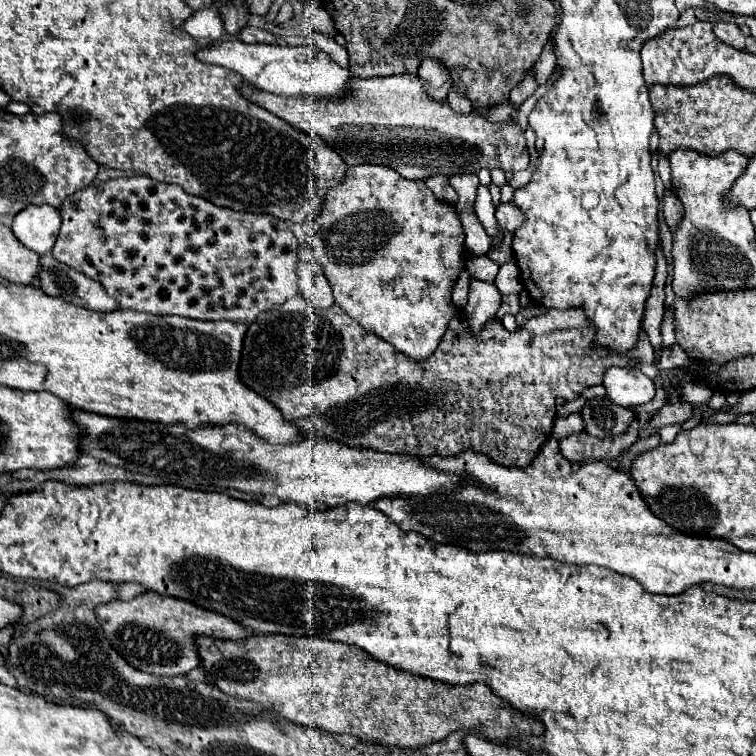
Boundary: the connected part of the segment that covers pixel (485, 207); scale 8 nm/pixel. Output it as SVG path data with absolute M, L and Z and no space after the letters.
M485 186L477 188L477 208L475 208L475 212L477 212L487 236L493 240L491 250L499 248L501 242L503 242L503 232L501 232L497 220L495 220L495 204L491 200L489 188L485 188Z

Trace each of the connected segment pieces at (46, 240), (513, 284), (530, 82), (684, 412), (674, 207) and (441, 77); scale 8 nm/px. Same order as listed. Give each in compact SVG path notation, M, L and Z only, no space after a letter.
M27 206L13 218L15 238L37 254L47 254L59 234L61 216L53 206Z
M513 260L499 268L499 274L495 278L495 286L499 288L501 294L521 294L523 280L521 280L519 266Z
M535 68L529 70L527 76L523 76L521 84L517 88L513 88L513 92L509 94L509 100L515 104L515 106L521 106L533 92L537 90L537 80L535 80Z
M677 400L673 404L665 404L661 410L657 410L649 420L647 424L651 428L655 428L655 432L659 432L663 426L667 424L677 424L677 422L685 422L691 418L691 412L693 412L693 404L685 402L685 400Z
M665 190L665 198L663 198L663 218L669 226L669 232L675 232L679 222L681 222L681 216L683 216L683 204L679 202L679 198Z
M423 60L419 66L419 78L425 84L425 94L433 100L445 100L451 88L449 76L437 60Z

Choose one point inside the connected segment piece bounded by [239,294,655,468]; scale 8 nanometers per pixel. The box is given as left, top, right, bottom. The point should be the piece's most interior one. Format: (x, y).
(493, 391)

